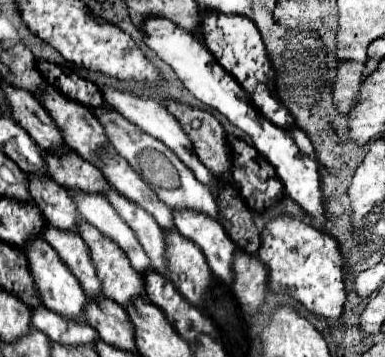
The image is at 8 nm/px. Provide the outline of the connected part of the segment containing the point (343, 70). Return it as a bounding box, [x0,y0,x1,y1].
[334,61,364,113]

